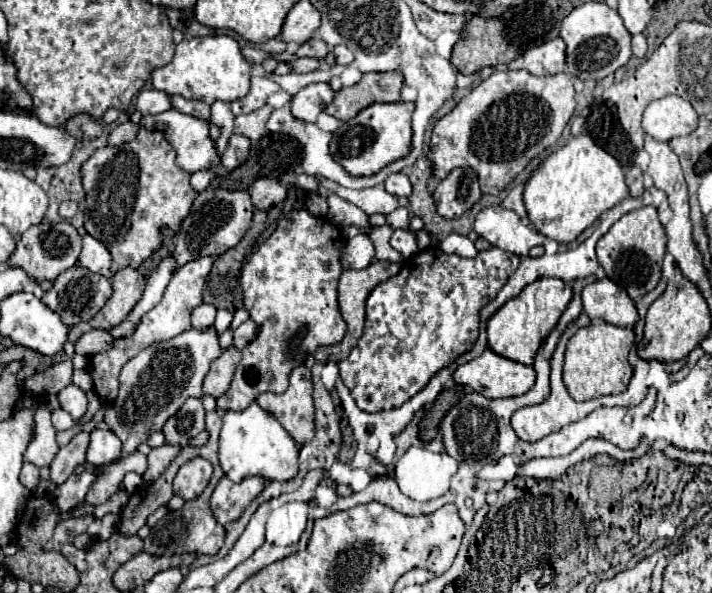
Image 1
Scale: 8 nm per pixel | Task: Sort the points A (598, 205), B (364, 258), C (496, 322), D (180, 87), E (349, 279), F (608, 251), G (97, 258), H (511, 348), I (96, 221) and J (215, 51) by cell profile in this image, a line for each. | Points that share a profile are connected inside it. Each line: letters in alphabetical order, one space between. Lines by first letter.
A
B
C H
D J
E
F
G
I

